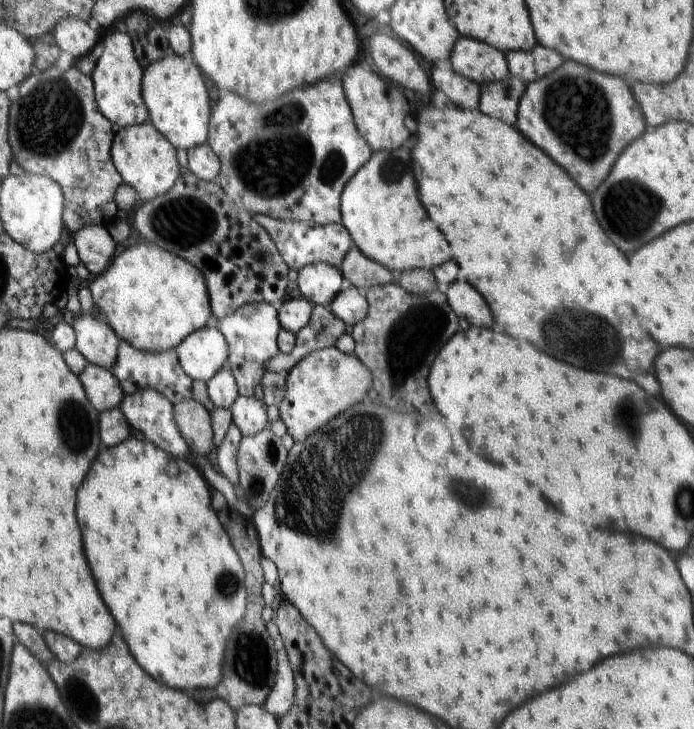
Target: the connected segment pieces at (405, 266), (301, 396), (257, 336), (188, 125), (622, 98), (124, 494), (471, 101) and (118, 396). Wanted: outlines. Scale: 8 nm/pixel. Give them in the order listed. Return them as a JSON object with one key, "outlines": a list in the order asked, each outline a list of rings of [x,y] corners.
{"outlines":[[[[396,148],[396,150],[390,150],[390,152],[387,150],[373,152],[370,160],[365,162],[364,166],[361,166],[347,182],[347,185],[344,187],[341,194],[340,206],[341,223],[350,233],[354,244],[360,249],[360,252],[364,254],[364,256],[376,261],[378,264],[389,268],[396,275],[400,274],[402,271],[412,269],[430,268],[432,271],[432,268],[438,268],[440,264],[444,264],[444,262],[450,260],[450,248],[448,248],[448,242],[444,240],[444,236],[438,232],[438,228],[434,226],[434,222],[428,218],[426,210],[424,210],[424,208],[420,206],[420,202],[418,202],[418,196],[416,196],[416,180],[414,180],[414,176],[412,176],[412,158],[410,158],[410,150],[406,150],[406,148]]],[[[326,347],[309,352],[287,372],[285,397],[279,404],[279,418],[295,442],[302,442],[336,415],[356,402],[364,402],[373,387],[372,373],[356,354],[344,354],[338,348]]],[[[248,303],[242,305],[234,314],[220,319],[216,325],[228,345],[227,360],[231,366],[239,396],[254,396],[254,388],[262,380],[268,361],[281,355],[277,336],[282,328],[277,310],[268,303]]],[[[172,52],[164,58],[157,60],[143,70],[141,95],[148,109],[149,122],[156,130],[168,139],[169,143],[178,150],[188,150],[195,146],[203,145],[208,140],[210,120],[210,100],[203,76],[190,56],[181,57]]],[[[572,60],[526,84],[516,124],[532,144],[560,164],[588,194],[604,182],[622,150],[642,136],[646,128],[642,109],[622,78],[598,74]]],[[[132,436],[112,448],[101,445],[96,462],[92,462],[92,470],[88,470],[88,478],[84,478],[84,484],[78,490],[76,516],[84,538],[84,554],[88,558],[88,566],[92,570],[100,596],[106,602],[106,606],[110,604],[108,608],[138,666],[152,678],[176,690],[188,690],[192,693],[194,688],[216,688],[222,680],[222,660],[224,660],[226,640],[230,636],[230,630],[240,622],[246,608],[246,588],[244,588],[244,572],[240,560],[232,548],[226,530],[222,528],[216,512],[210,506],[210,490],[200,468],[197,465],[192,466],[183,458],[169,455],[151,442],[137,440]]],[[[433,67],[428,74],[431,84],[438,88],[441,101],[454,102],[464,110],[479,108],[480,84],[459,75],[454,70],[442,70]]],[[[87,362],[78,378],[84,387],[88,400],[100,413],[115,409],[121,403],[125,392],[112,371]]]]}

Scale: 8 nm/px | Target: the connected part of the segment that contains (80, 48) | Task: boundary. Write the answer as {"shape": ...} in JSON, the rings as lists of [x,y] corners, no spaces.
{"shape":[[[75,18],[62,19],[54,28],[53,35],[56,44],[60,47],[61,52],[69,52],[77,58],[86,56],[92,51],[92,48],[97,44],[97,32],[87,23]]]}

